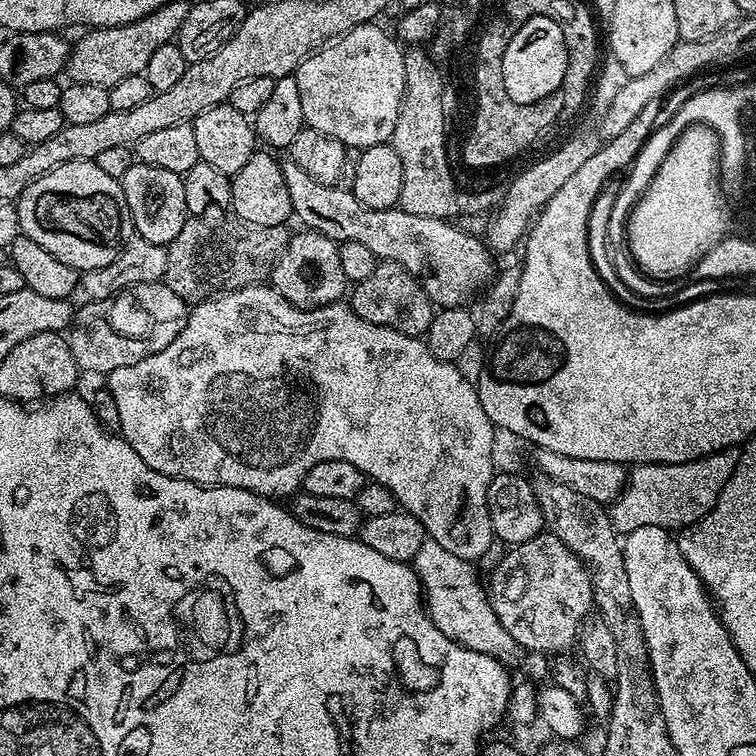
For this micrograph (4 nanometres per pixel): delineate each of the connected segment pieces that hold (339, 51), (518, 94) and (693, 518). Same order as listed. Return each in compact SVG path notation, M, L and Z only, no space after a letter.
M369 22L367 24L359 24L354 26L342 36L337 36L335 40L327 43L322 48L317 48L311 56L307 56L301 64L298 65L294 73L298 82L298 95L302 98L302 114L304 115L304 123L307 127L318 130L322 134L326 134L330 138L334 138L338 142L342 142L345 148L359 148L361 150L370 146L378 146L379 144L387 144L391 141L394 134L394 126L398 126L398 114L400 113L400 104L404 101L405 82L406 82L406 66L402 64L403 50L398 43L397 37L391 31L383 32L379 28L379 23Z
M532 16L510 38L510 46L498 61L506 91L514 102L528 104L545 99L564 87L568 65L568 43L556 20L545 16Z
M727 448L709 456L703 456L690 462L681 464L638 464L631 469L624 492L613 500L610 505L610 517L617 533L626 534L638 526L662 526L669 530L683 530L698 522L712 509L714 502L718 502L718 494L730 482L734 474L734 466L738 466L740 448Z

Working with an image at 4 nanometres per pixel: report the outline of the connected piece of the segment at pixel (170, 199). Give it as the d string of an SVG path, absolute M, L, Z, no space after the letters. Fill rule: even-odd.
M133 162L119 182L126 194L126 206L132 215L135 235L141 236L146 242L163 246L174 242L189 218L183 175L162 170L158 166Z

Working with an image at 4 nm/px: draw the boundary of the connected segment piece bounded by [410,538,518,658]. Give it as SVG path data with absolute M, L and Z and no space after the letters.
M425 538L418 554L410 563L416 569L420 579L428 617L432 619L433 624L438 626L438 630L442 630L442 634L446 634L446 638L450 638L455 644L460 644L464 648L481 652L487 656L505 658L504 656L512 656L518 652L518 645L514 642L514 638L510 638L506 626L502 626L502 622L498 622L498 614L494 614L494 606L488 598L485 581L482 576L480 580L479 574L472 569L475 568L473 561L458 558L458 554L450 554L450 550L438 546L438 542Z

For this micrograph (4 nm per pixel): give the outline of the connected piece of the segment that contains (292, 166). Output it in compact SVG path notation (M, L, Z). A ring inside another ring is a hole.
M285 159L283 166L286 191L290 194L292 216L295 219L300 219L304 223L301 225L305 229L326 234L331 240L337 242L346 240L359 242L362 246L369 248L370 254L374 254L377 261L389 260L398 266L402 266L411 276L415 276L419 280L433 305L440 308L458 308L467 305L469 303L467 300L472 295L475 297L493 279L492 259L494 259L494 253L479 235L466 232L463 227L457 225L455 228L452 222L448 220L422 218L418 214L406 214L398 206L386 210L367 208L362 206L362 202L358 202L356 195L347 187L323 184L314 178L310 178L310 174L306 174L306 170L302 170L302 166L295 164L292 159Z

